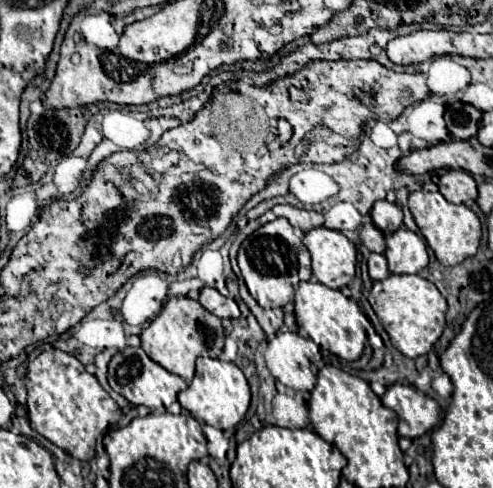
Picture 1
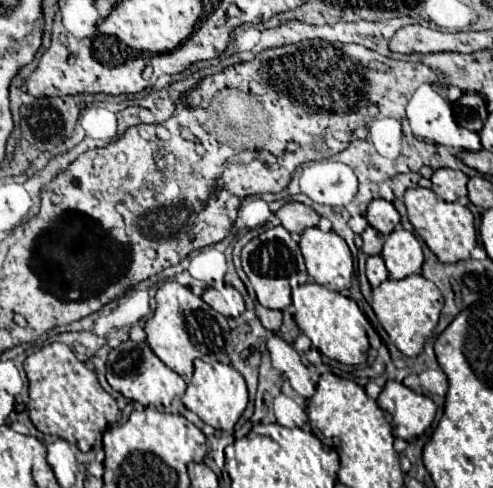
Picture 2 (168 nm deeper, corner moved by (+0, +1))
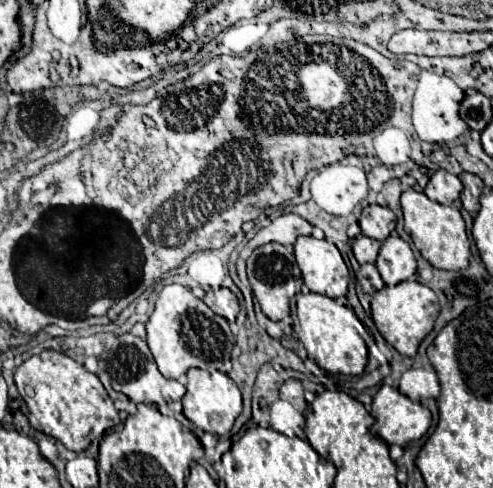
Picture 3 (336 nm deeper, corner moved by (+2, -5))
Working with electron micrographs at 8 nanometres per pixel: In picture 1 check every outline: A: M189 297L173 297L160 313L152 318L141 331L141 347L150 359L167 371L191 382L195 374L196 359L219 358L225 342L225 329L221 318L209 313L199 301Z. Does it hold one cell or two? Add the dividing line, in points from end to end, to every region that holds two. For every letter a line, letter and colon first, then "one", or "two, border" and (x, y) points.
A: one

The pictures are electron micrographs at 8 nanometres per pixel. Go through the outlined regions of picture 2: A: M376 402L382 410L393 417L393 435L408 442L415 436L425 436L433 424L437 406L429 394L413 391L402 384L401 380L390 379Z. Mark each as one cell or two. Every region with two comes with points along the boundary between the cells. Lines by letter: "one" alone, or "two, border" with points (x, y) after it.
A: one

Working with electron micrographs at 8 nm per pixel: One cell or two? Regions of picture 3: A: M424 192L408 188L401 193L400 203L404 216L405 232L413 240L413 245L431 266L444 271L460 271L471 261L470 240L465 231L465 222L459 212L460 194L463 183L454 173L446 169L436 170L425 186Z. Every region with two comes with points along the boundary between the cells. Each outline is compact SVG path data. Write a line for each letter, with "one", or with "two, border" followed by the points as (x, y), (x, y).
A: two, border (423, 193), (439, 203), (456, 206)

